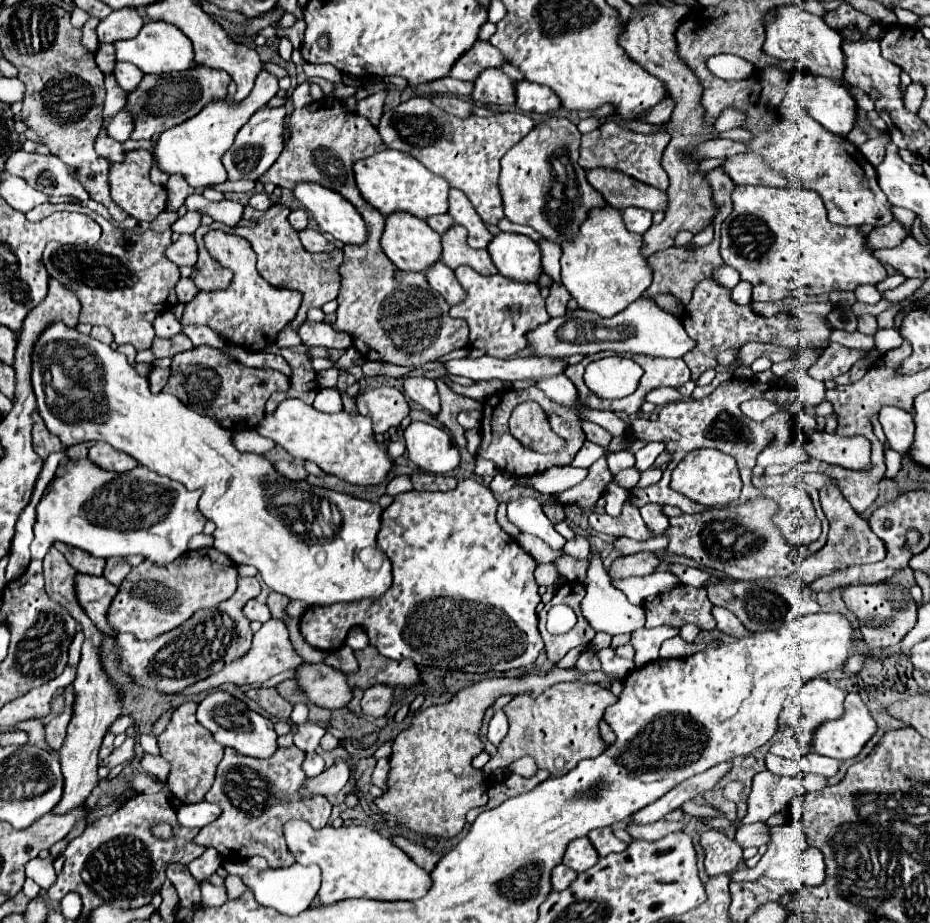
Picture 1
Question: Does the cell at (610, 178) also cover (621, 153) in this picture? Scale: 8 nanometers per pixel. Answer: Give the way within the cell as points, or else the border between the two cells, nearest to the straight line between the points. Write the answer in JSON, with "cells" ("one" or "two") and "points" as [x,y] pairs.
{"cells":"two","points":[[585,170],[595,169],[596,167],[619,169],[619,172],[626,173],[626,175],[646,183],[646,185],[665,190]]}

